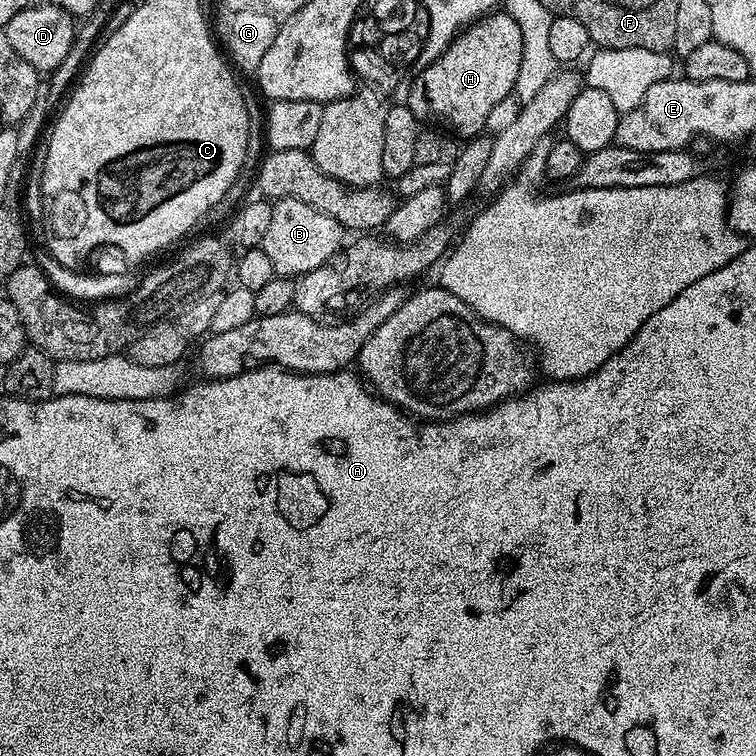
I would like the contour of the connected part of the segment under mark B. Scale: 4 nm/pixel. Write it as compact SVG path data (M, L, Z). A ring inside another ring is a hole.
M293 196L275 201L272 210L269 230L266 231L262 247L266 258L270 258L277 277L305 276L316 268L325 267L331 261L328 259L336 251L337 253L341 251L345 243L346 230L334 218L330 218L330 214L314 206L306 206L306 202ZM340 243L342 243L341 248Z

